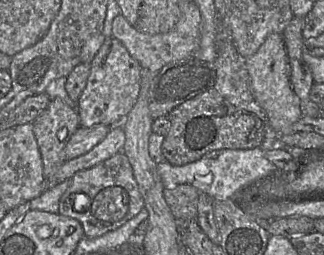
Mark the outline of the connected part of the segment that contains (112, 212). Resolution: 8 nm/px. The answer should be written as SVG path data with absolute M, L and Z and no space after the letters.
M121 151L98 165L77 172L59 202L59 215L80 222L84 237L97 238L123 226L144 208L127 156Z

